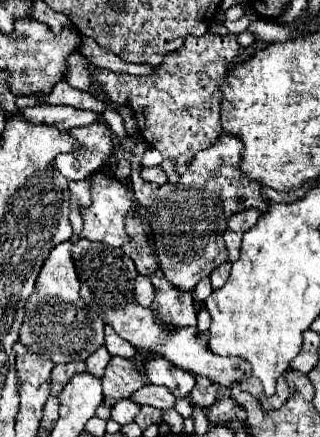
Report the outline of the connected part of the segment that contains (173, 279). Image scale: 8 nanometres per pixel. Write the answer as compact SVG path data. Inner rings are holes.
M227 134L221 136L217 144L195 156L195 162L177 184L163 184L147 208L145 218L151 226L155 256L165 278L179 292L191 292L199 280L207 278L227 260L227 248L225 244L217 244L217 240L227 230L229 216L249 208L261 214L269 210L269 204L261 198L261 186L241 174L239 160L241 140Z

